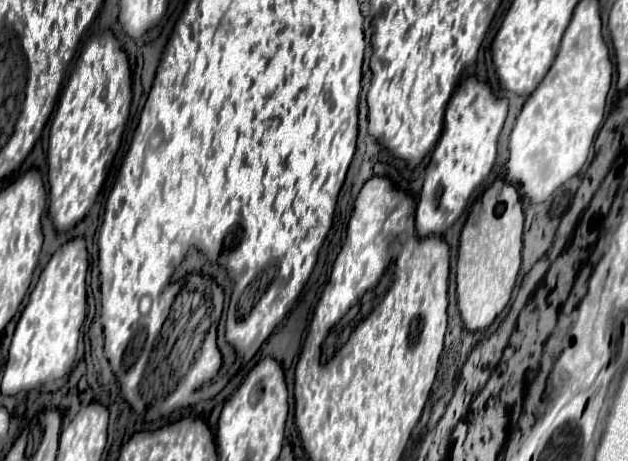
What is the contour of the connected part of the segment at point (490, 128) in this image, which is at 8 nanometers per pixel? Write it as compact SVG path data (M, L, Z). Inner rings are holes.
M465 80L449 100L445 128L435 146L433 158L425 170L423 190L419 194L415 228L421 238L443 236L447 228L463 214L473 190L489 176L497 158L497 138L507 118L507 100L485 94L479 82Z

